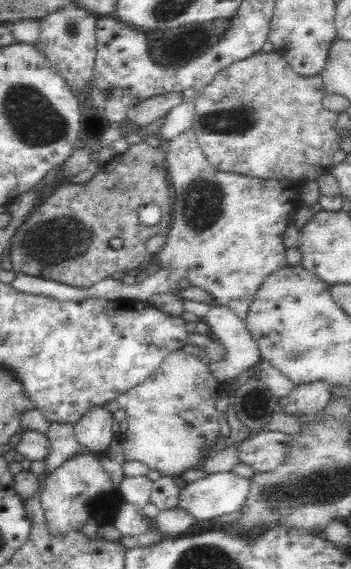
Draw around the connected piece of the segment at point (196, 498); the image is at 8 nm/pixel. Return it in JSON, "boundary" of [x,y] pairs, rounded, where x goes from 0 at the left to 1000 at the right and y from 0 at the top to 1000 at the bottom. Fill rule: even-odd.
{"boundary":[[[658,828],[598,831],[556,845],[513,845],[504,891],[561,916],[675,902],[698,880],[709,844]]]}

